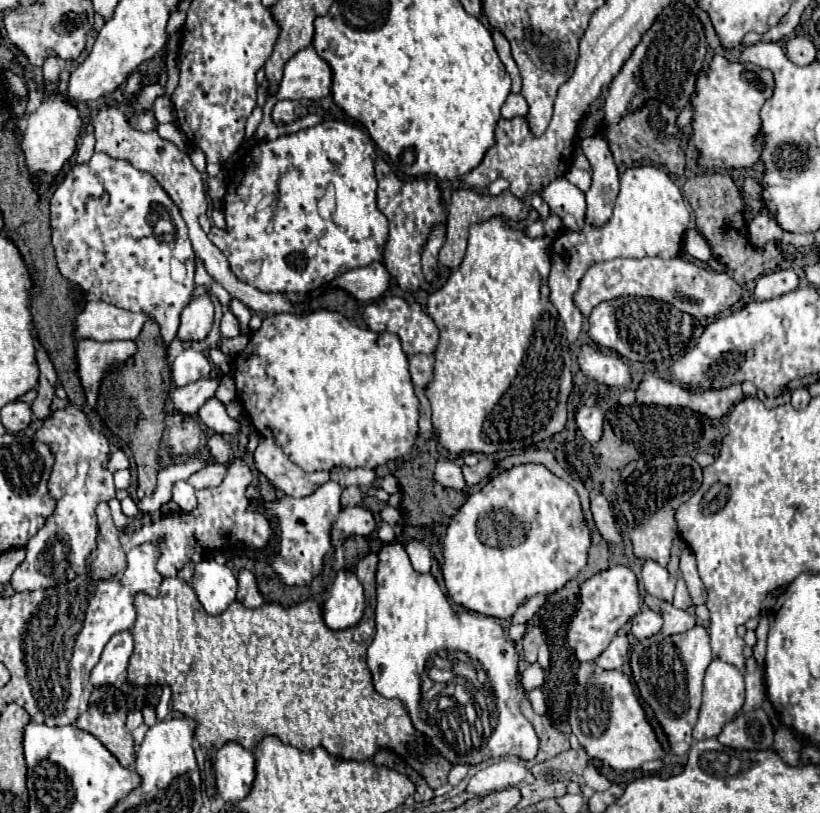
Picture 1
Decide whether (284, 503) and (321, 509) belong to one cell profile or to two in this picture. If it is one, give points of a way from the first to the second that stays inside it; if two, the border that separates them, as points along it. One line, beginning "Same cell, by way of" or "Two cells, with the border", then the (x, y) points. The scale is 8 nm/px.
Same cell, by way of (296, 502)

